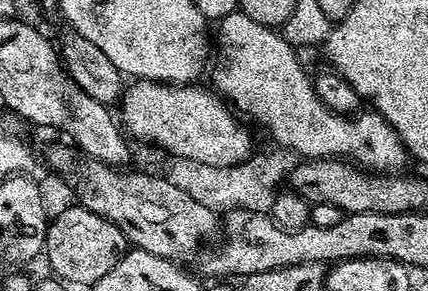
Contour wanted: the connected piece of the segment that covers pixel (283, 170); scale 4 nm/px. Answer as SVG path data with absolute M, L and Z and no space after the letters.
M271 149L266 153L255 153L232 167L208 167L197 164L195 160L184 160L182 157L166 157L158 167L159 174L168 183L174 184L180 191L187 192L196 203L203 204L217 213L227 213L233 209L269 210L274 202L278 186L289 178L297 165L297 156L290 150Z

